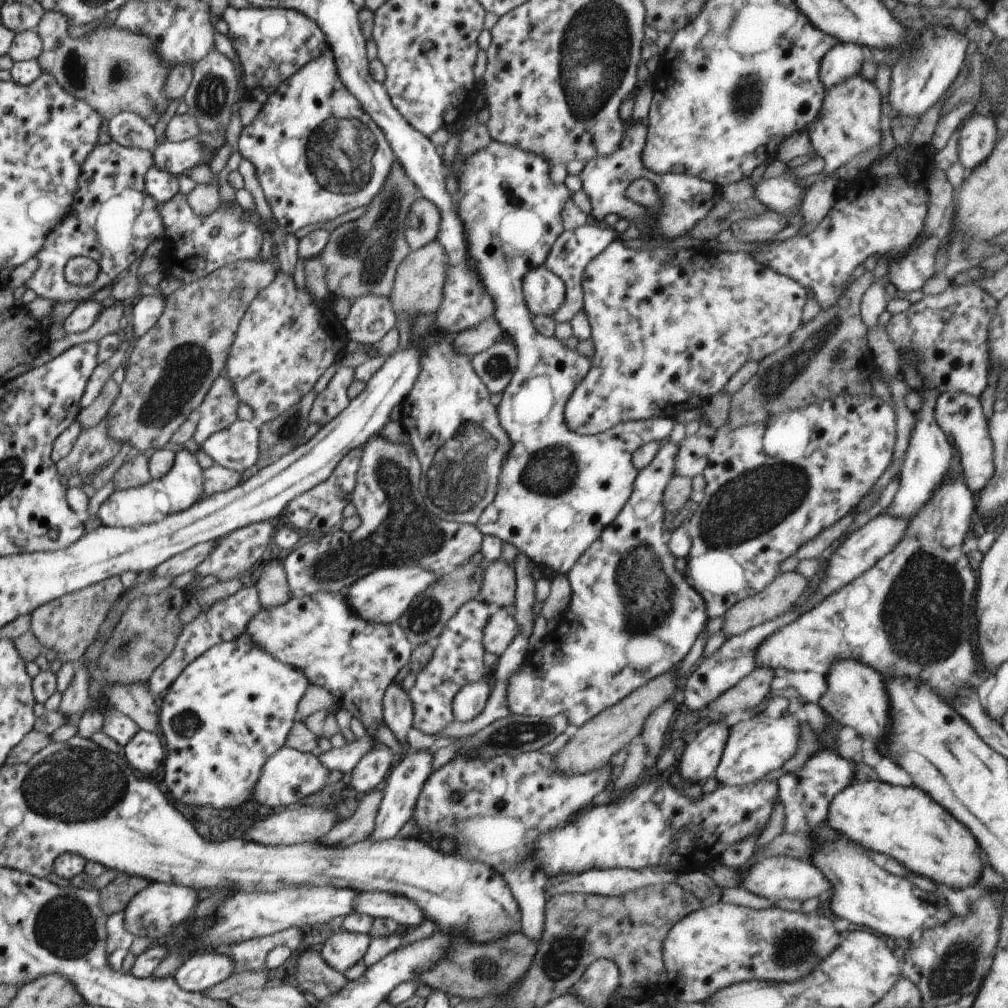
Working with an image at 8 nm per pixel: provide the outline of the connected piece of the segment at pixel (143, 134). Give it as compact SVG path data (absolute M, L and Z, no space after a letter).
M131 111L118 112L108 124L108 134L120 146L133 147L152 152L158 144L158 137L142 116Z

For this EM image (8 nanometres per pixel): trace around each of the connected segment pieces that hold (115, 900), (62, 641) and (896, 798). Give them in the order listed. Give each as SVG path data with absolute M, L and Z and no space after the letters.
M118 874L106 888L100 890L100 906L104 913L110 917L120 910L125 910L128 902L148 887L150 882L146 878Z
M117 575L89 588L52 600L32 612L30 631L36 636L40 646L56 651L62 663L72 662L76 665L98 636L110 606L123 596L124 592L121 578Z
M852 782L833 800L829 806L830 826L856 844L892 856L910 872L926 876L936 884L960 890L978 882L984 860L978 854L974 836L922 790L884 782Z

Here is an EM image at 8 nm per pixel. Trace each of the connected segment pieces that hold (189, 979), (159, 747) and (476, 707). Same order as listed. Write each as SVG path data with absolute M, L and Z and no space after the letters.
M199 951L186 957L173 978L186 992L202 992L213 988L234 974L234 960L224 954Z
M140 729L122 748L121 754L138 774L152 776L165 760L164 751L165 746L160 735Z
M492 673L480 680L466 684L453 701L453 714L456 722L470 722L479 716L486 707L492 690Z

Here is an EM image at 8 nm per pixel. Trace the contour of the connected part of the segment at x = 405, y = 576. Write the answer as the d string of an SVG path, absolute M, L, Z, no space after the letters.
M388 566L378 568L367 576L356 580L346 589L346 602L366 620L378 624L393 624L399 621L402 614L410 608L418 594L428 590L438 582L438 574L434 570L422 570L420 566Z

